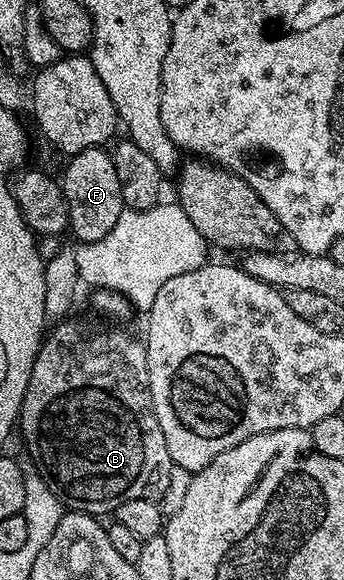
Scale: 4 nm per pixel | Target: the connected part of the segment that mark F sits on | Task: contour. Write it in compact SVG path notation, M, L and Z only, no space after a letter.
M105 147L89 148L77 152L65 161L66 169L60 175L62 193L68 206L70 219L69 231L74 232L75 241L81 243L96 242L104 238L124 209L120 194L120 178L116 178L114 157Z

